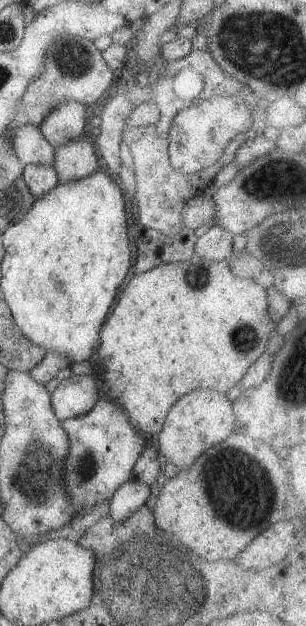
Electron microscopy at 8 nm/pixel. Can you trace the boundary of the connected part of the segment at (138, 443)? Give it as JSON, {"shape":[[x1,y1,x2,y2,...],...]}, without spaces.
{"shape":[[103,395,89,413,64,419,62,426,70,439,70,452,63,473,64,484,70,493,76,517,111,499,118,487,132,479,134,465,148,442,137,433,123,407]]}

